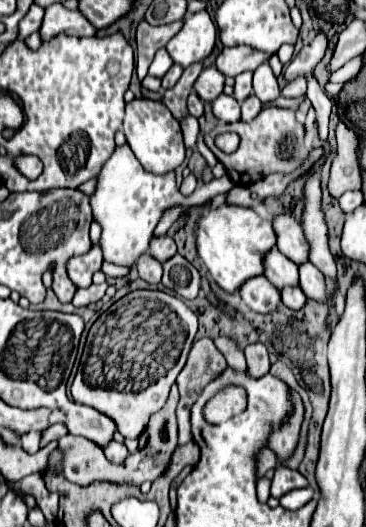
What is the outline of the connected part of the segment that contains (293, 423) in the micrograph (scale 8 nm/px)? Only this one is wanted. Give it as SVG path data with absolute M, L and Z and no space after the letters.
M290 388L290 395L293 404L293 412L289 416L289 420L285 420L279 430L273 430L267 438L267 448L271 448L277 458L281 460L281 464L285 464L297 448L299 442L299 434L301 434L301 424L303 424L303 403L300 395Z

